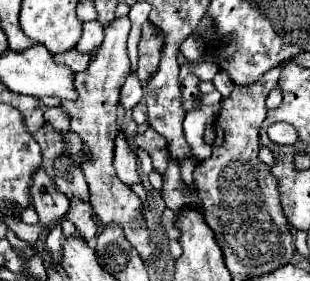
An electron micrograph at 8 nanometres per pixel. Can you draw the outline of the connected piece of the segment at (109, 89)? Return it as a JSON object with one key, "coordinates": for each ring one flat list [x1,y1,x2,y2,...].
{"coordinates":[[128,16,114,18,108,26,104,26,104,32,106,32,106,38,104,38,102,46,96,50,96,56,92,58,90,66,84,72,76,74,76,78,74,78,74,86,78,90,78,100,76,102,62,102,62,108,72,118,70,130,74,134,78,134,84,144,82,172,84,172,86,182,90,186,92,212,100,218,102,224,110,224,110,222,120,224,128,242,148,262,150,258,154,258,158,254,158,248,152,246,148,240,148,232,146,232,142,212,140,212,142,202,124,182,120,182,116,178,116,172,112,166,112,154,114,154,112,142,114,142,114,136,118,134,116,106,118,106,120,88,130,72,130,60,128,60,128,52,126,52,126,40,130,34,130,18]]}

